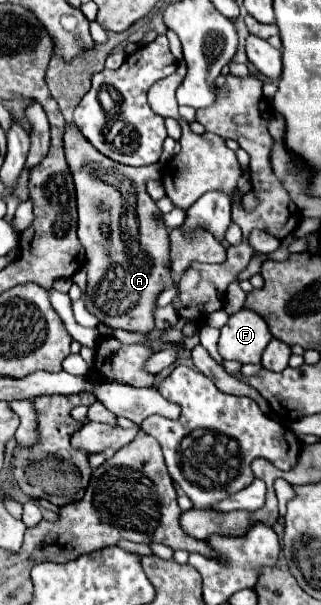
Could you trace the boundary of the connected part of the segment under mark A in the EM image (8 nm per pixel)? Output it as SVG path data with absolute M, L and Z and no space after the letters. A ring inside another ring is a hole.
M75 124L67 126L63 142L67 164L71 168L77 190L77 234L87 250L87 294L83 298L85 306L111 328L149 334L155 328L155 298L173 282L167 268L167 228L163 226L159 208L145 190L145 182L149 178L161 178L161 166L151 164L143 168L133 168L113 162L89 144L75 128ZM101 222L109 222L111 226L109 240L99 234Z

